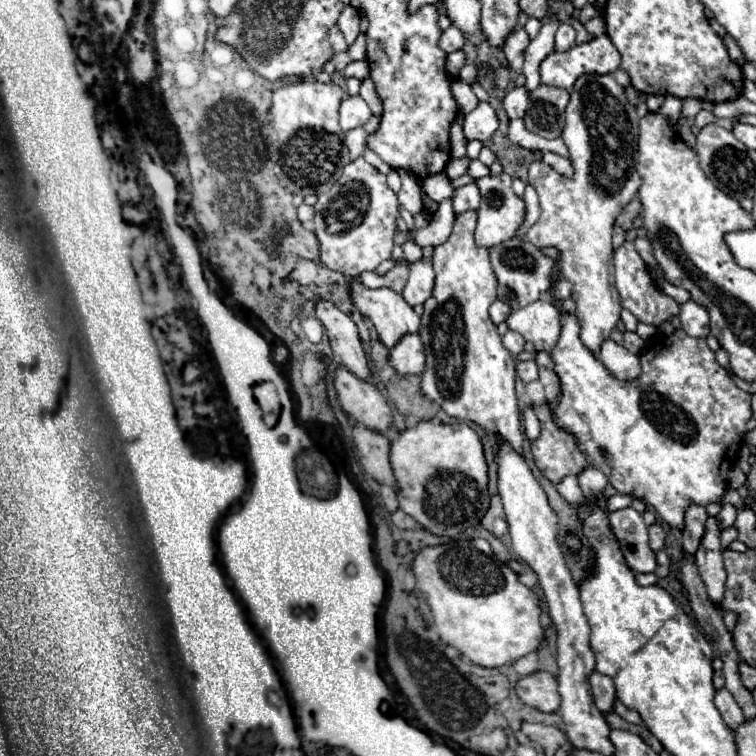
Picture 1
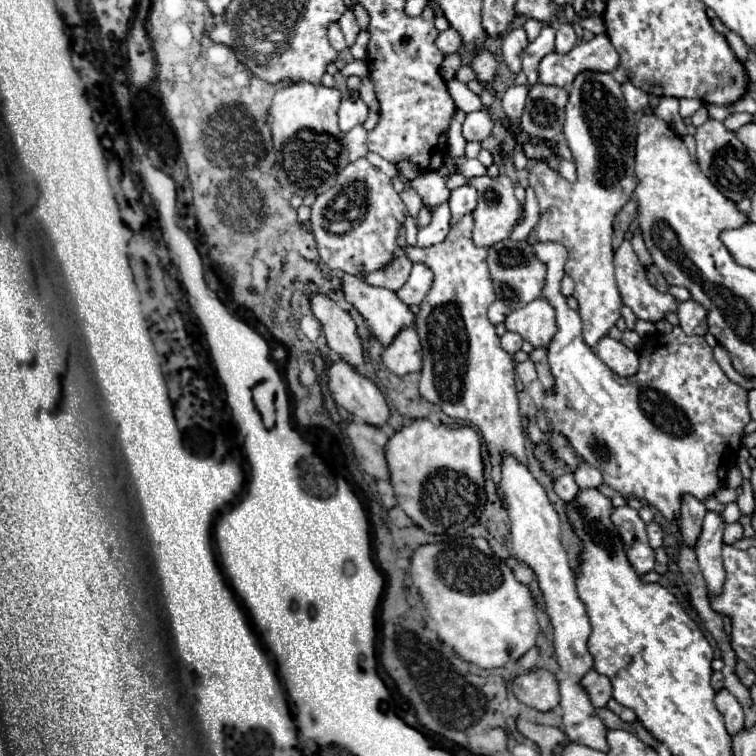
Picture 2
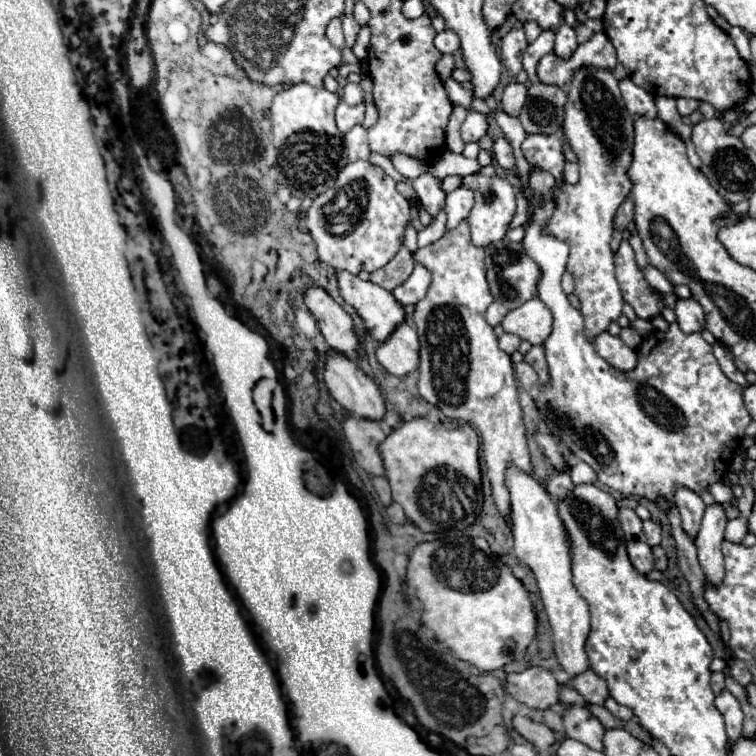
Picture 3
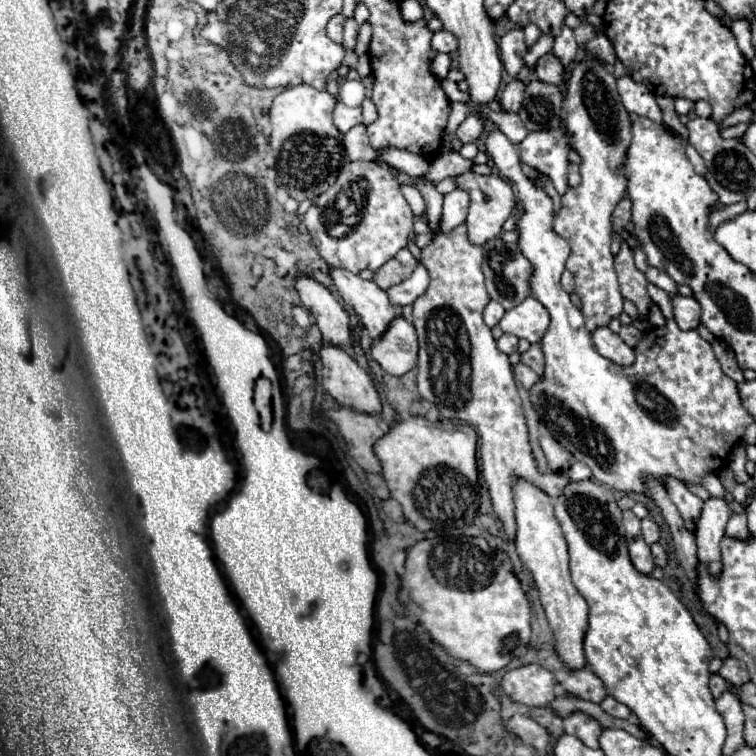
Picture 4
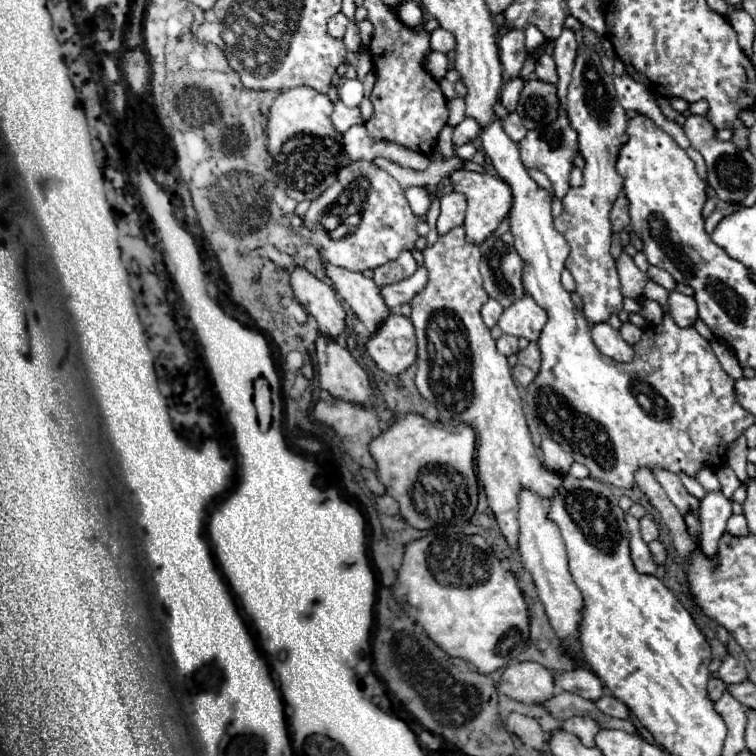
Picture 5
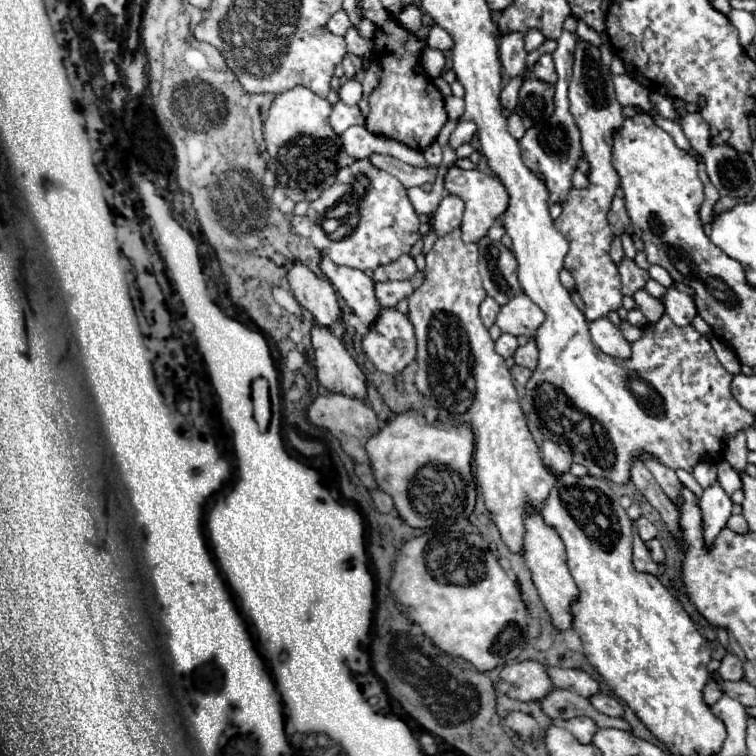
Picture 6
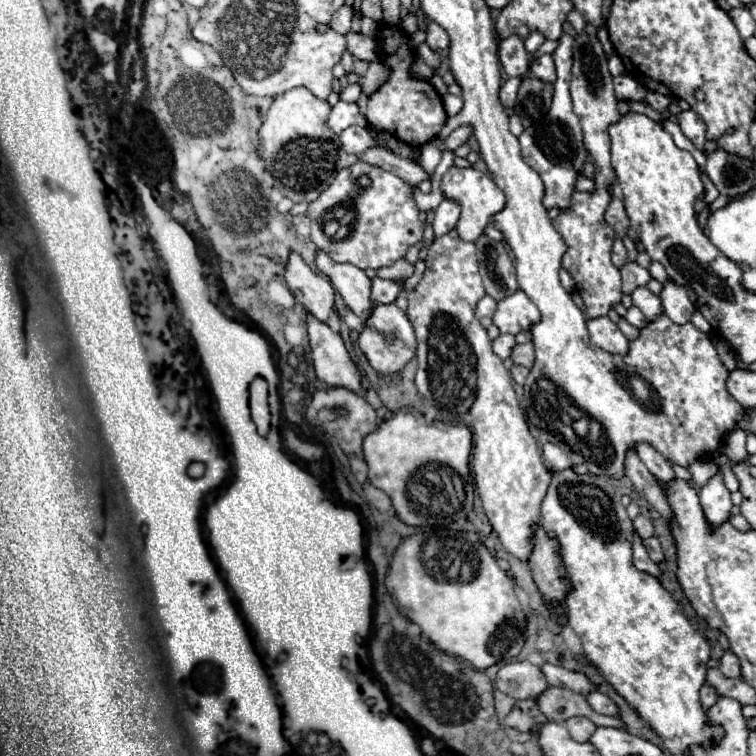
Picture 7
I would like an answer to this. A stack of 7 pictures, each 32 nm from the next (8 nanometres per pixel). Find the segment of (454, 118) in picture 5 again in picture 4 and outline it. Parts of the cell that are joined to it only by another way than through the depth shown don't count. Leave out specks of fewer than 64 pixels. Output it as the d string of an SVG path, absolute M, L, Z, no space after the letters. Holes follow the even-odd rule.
M450 102L450 118L448 118L448 130L452 134L452 148L460 150L460 142L456 140L456 128L460 126L460 122L468 116L466 104L464 102Z

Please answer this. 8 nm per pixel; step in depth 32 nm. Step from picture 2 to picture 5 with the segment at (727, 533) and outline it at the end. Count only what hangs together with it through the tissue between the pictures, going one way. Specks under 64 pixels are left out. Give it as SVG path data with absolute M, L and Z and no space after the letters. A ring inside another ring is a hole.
M740 514L740 516L730 516L726 530L732 532L734 536L746 536L746 534L748 534L748 526L746 526L744 516L742 516L742 514Z

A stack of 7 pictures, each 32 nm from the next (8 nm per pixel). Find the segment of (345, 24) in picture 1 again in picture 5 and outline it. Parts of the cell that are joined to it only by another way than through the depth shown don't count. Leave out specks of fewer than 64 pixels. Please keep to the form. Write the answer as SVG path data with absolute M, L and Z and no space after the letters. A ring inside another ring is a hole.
M350 22L350 24L348 24L348 30L346 30L346 34L344 34L344 44L346 44L348 52L362 54L362 52L368 50L366 46L362 46L362 40L360 40L360 34L358 34L358 24L356 24L356 22Z

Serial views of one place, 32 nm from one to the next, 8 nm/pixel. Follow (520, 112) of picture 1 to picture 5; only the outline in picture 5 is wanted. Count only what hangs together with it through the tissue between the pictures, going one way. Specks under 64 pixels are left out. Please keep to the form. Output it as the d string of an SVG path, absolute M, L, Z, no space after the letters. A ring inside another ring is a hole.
M512 78L506 86L504 86L504 90L502 90L502 94L500 94L500 102L502 102L502 106L508 110L508 112L514 112L516 110L516 106L518 106L518 100L520 100L520 88L524 86L524 80L522 78Z

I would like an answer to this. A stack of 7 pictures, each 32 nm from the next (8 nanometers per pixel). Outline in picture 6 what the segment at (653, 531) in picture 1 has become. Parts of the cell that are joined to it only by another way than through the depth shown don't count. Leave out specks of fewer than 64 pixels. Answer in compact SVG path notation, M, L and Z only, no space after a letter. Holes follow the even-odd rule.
M640 516L640 518L636 520L636 528L638 528L638 534L640 534L642 540L652 540L652 538L656 536L654 524L652 524L648 518L644 518L644 516Z

